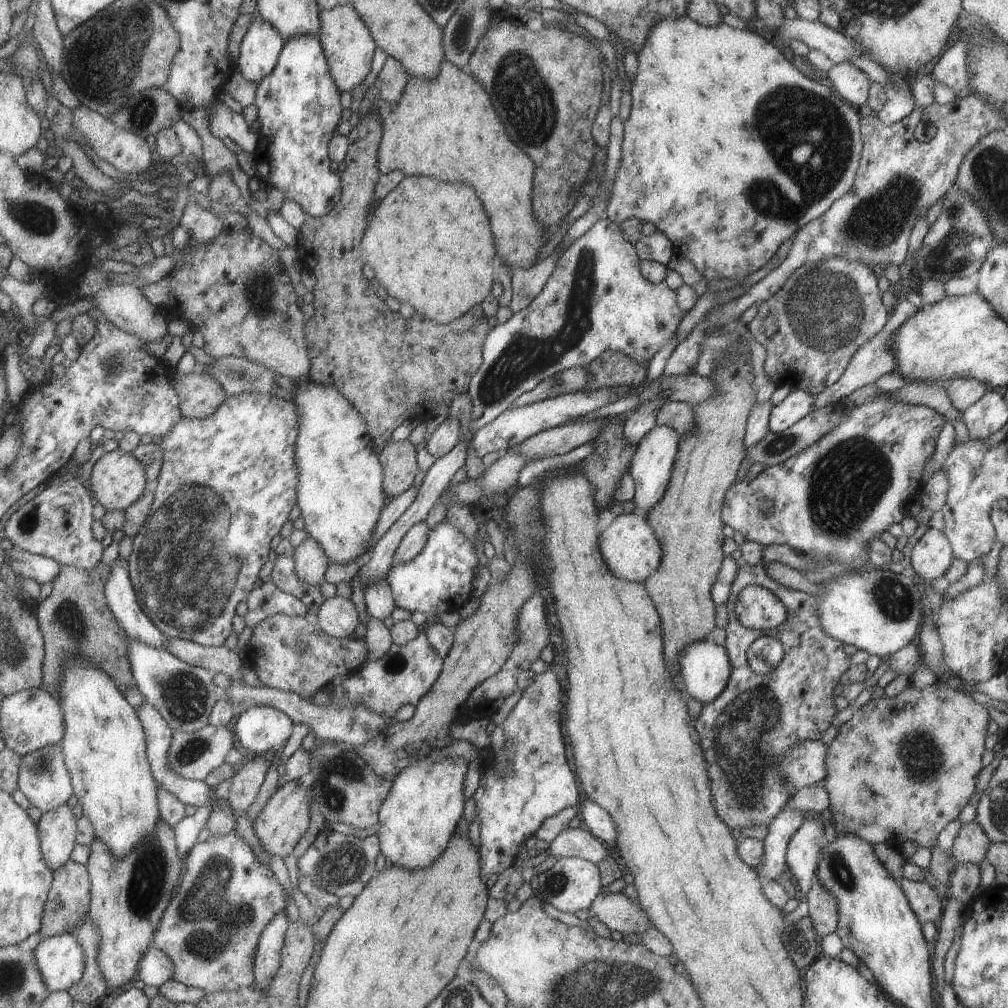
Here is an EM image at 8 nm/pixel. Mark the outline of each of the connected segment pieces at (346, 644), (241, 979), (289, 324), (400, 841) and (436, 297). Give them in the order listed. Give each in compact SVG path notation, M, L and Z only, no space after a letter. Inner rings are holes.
M292 554L275 558L270 582L279 591L301 600L305 604L306 614L293 617L273 614L261 620L252 628L251 637L241 651L242 659L250 665L263 686L293 692L309 702L317 691L330 686L333 676L343 676L362 666L367 656L364 638L347 637L339 640L321 631L317 619L317 610L324 602L320 594L320 584L307 584L299 580L295 575ZM297 644L301 644L303 648L297 648Z
M235 831L221 836L209 835L205 841L196 842L186 854L179 882L152 938L155 947L171 959L174 968L172 978L207 994L251 985L259 935L273 916L287 906L288 892L279 885L269 866L259 864L251 848Z
M245 227L243 230L237 230L237 232L234 230L222 229L213 240L203 242L203 244L195 244L193 248L187 246L187 243L185 243L181 252L177 252L173 248L168 247L168 254L173 256L173 262L175 262L173 268L171 268L171 272L167 272L167 276L163 276L163 279L159 280L157 283L141 286L139 292L143 294L143 298L145 298L149 304L161 308L162 311L167 308L169 300L172 302L174 301L174 304L179 306L179 312L183 312L183 320L187 320L187 322L191 324L191 327L193 328L191 331L199 332L199 336L203 337L204 346L202 348L205 354L214 358L220 358L221 356L247 358L247 360L251 360L251 362L257 362L257 364L265 366L265 368L269 368L277 375L285 376L295 382L308 378L311 362L307 354L306 343L304 342L305 318L303 317L301 310L297 308L298 297L295 295L295 292L293 292L289 276L287 276L285 268L283 268L279 261L277 250L274 250L271 246L267 246L261 238L253 236L252 232Z
M445 757L436 762L429 761L428 758L419 758L415 762L409 764L407 768L403 768L401 772L394 779L392 779L391 790L385 796L385 800L379 805L378 810L378 823L379 829L377 832L378 841L380 845L380 853L384 856L385 863L387 864L397 864L399 868L407 868L407 870L415 870L415 868L427 868L441 852L443 848L447 846L449 839L453 836L455 832L455 826L457 822L461 820L461 815L463 812L463 777L465 776L465 771L467 770L467 762L465 760L456 760L455 758Z
M404 176L404 178L389 192L375 208L373 214L370 215L368 226L363 234L361 250L365 264L369 265L373 270L374 278L379 282L379 285L387 290L389 296L397 298L399 302L407 302L413 306L414 313L423 316L423 318L432 320L439 324L445 324L459 318L464 312L467 312L471 307L479 305L479 303L490 293L491 290L491 272L493 272L493 258L495 258L495 248L493 248L493 236L489 230L489 220L487 214L479 202L479 198L475 196L473 188L469 184L449 184L449 182L441 182L435 180L431 176Z

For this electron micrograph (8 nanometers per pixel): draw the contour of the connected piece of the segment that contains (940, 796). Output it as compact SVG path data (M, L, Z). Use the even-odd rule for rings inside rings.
M939 680L924 686L922 689L907 684L894 697L883 694L880 698L869 699L869 702L866 702L861 708L854 710L847 722L837 726L835 738L826 746L823 786L828 792L828 809L833 817L835 832L857 835L869 844L887 842L887 840L895 840L895 842L909 840L909 842L917 844L918 848L932 849L938 844L936 838L942 828L959 816L959 812L967 804L969 796L975 791L975 780L981 770L981 754L983 754L984 750L983 739L987 732L987 720L989 720L989 715L986 707L980 703L980 698L971 690L966 688L951 689L949 686L941 684Z

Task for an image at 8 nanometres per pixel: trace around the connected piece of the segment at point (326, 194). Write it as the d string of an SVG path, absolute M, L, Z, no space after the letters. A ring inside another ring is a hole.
M293 36L291 40L285 40L283 48L281 48L281 52L279 52L279 56L277 56L277 62L275 68L273 68L273 72L271 72L269 76L263 76L263 80L259 82L259 84L256 84L254 106L257 108L256 120L259 121L261 126L257 131L259 140L257 140L257 148L255 148L255 153L253 154L257 171L255 184L275 186L284 194L285 199L292 200L297 206L299 206L299 208L301 208L301 210L303 210L303 212L305 212L305 215L309 217L317 218L330 212L335 207L335 204L339 202L339 198L342 194L340 178L335 173L334 165L328 158L328 144L332 136L337 132L336 129L341 121L342 107L339 98L340 91L337 89L337 86L335 86L331 74L329 74L327 60L325 59L321 44L316 36Z

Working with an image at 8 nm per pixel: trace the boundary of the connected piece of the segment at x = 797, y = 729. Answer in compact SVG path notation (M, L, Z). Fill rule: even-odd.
M762 563L738 567L724 605L727 615L724 647L731 672L725 688L716 698L702 704L699 716L694 718L694 727L707 762L717 816L730 829L747 828L770 822L775 816L773 808L785 800L777 780L778 758L786 748L801 741L819 741L825 729L833 724L837 711L831 691L851 662L843 651L843 643L827 636L819 626L813 596L772 581ZM747 585L765 587L783 603L787 609L786 619L778 627L769 632L757 632L745 630L737 622L734 611L737 593ZM761 636L777 639L783 649L779 664L762 675L755 674L746 659L749 643ZM771 802L774 804L769 806Z

